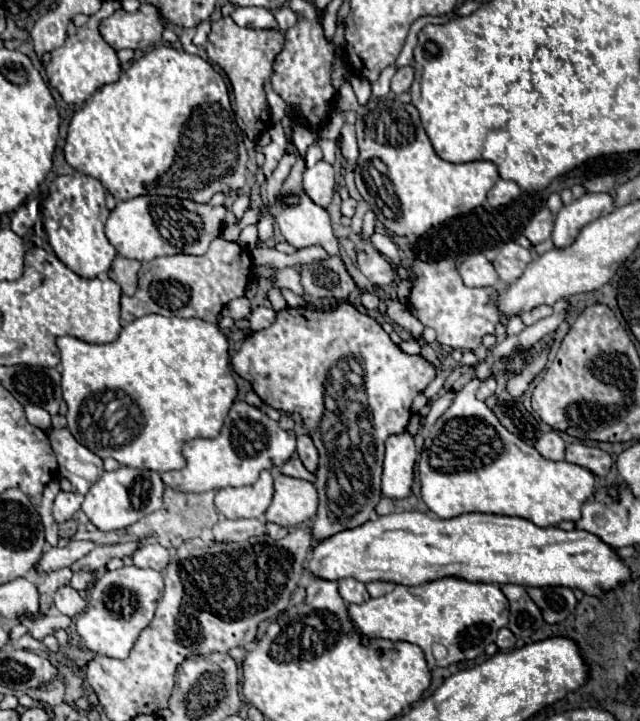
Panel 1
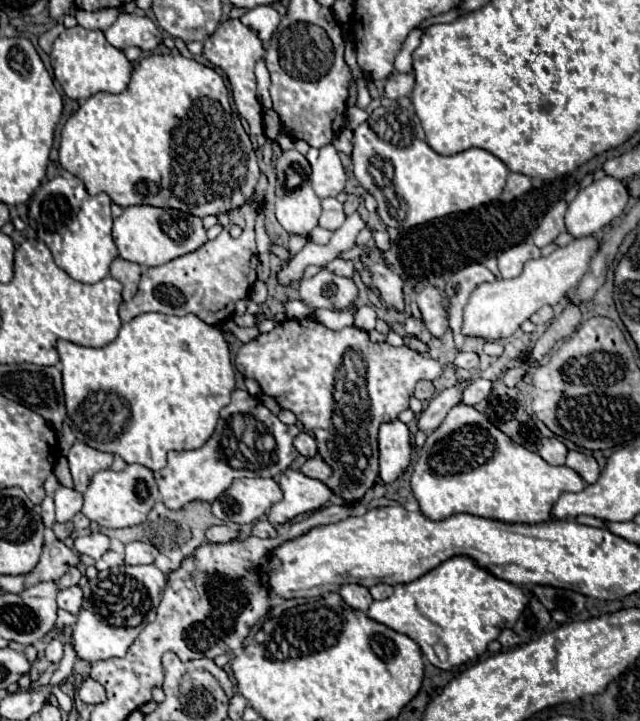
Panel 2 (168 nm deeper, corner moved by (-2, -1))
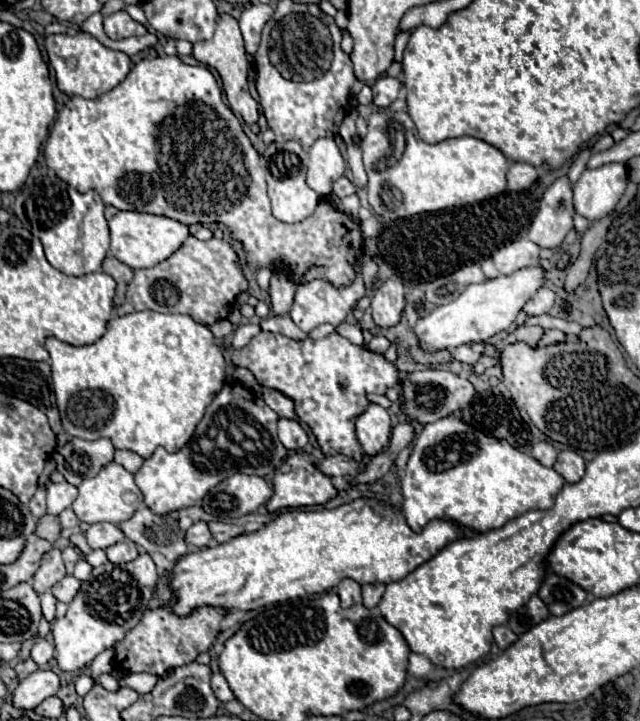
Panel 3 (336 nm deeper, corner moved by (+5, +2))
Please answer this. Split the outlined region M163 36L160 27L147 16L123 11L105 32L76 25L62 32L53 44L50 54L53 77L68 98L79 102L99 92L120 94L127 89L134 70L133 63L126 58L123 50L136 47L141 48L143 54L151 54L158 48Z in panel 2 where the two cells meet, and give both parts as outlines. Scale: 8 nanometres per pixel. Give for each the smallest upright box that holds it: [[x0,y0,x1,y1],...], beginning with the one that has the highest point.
[[104,13,163,54],[52,25,133,102]]

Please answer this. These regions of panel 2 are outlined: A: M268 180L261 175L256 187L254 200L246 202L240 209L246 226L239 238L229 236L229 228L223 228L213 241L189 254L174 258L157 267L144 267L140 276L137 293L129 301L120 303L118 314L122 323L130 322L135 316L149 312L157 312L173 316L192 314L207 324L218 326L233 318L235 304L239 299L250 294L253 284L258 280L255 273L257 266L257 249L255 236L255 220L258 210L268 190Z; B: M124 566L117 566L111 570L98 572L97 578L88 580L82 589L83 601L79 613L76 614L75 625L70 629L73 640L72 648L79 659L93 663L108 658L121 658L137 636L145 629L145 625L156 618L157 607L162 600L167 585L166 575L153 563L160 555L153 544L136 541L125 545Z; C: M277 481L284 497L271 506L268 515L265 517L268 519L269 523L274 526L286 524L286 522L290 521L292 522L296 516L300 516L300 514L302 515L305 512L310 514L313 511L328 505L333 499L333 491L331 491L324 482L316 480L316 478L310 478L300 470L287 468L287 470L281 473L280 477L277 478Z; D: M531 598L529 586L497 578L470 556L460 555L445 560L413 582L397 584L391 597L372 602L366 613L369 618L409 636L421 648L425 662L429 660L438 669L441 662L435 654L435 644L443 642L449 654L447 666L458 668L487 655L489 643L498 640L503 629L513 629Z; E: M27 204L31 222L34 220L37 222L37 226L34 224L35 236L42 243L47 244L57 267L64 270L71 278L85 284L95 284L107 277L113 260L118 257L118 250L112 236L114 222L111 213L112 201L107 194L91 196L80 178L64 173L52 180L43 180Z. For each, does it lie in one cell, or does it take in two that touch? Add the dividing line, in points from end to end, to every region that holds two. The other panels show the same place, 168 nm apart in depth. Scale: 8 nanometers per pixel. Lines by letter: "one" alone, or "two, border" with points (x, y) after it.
A: one
B: two, border (153, 564), (139, 564), (125, 565)
C: one
D: one
E: one

